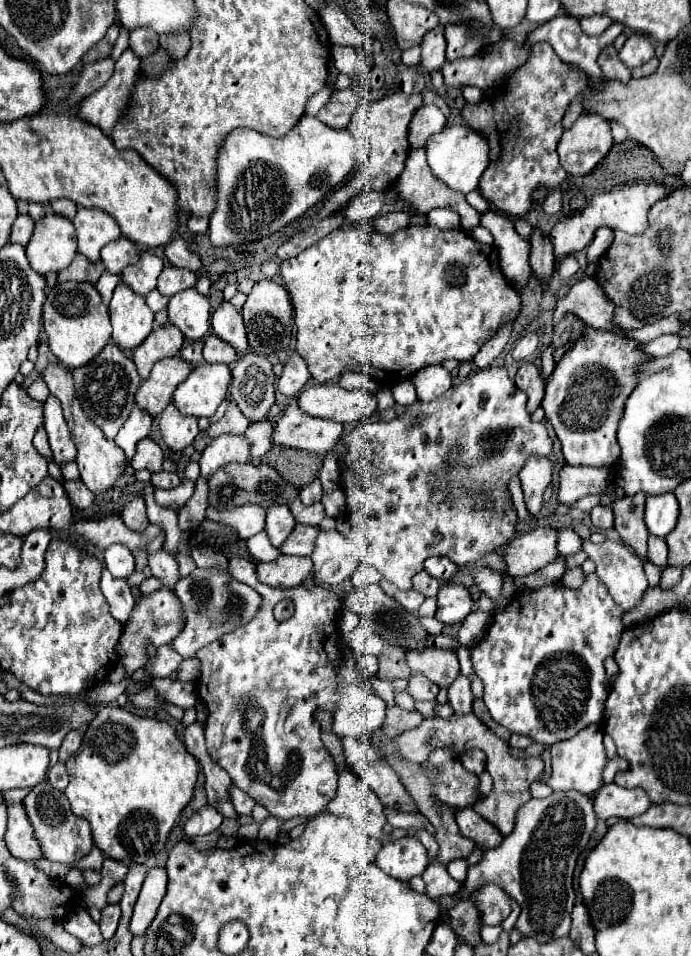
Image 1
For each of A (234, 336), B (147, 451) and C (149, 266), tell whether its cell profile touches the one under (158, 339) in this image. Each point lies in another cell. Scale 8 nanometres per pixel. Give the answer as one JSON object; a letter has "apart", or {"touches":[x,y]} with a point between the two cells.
{"A":"apart","B":"apart","C":"apart"}

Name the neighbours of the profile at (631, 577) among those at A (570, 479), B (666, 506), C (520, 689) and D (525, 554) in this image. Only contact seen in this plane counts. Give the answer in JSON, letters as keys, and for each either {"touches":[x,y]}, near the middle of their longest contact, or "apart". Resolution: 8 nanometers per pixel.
{"A":"apart","B":"apart","C":{"touches":[609,592]},"D":"apart"}

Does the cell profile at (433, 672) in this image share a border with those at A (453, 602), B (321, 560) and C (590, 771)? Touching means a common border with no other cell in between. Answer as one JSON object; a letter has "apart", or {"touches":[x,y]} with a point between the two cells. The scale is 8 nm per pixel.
{"A":"apart","B":"apart","C":"apart"}

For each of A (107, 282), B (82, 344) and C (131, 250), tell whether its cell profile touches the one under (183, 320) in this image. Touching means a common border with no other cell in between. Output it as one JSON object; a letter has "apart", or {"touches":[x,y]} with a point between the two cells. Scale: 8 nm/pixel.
{"A":"apart","B":"apart","C":"apart"}

